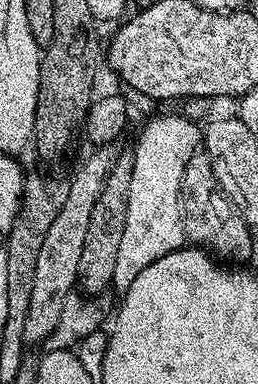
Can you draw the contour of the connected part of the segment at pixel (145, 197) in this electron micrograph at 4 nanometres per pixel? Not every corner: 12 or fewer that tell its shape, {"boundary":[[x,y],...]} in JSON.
{"boundary":[[191,118],[148,122],[111,279],[122,294],[184,247],[181,178],[201,148]]}

